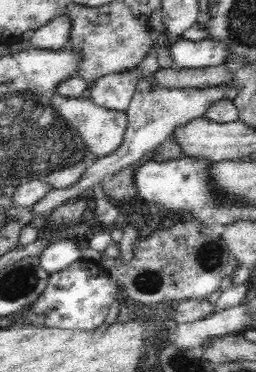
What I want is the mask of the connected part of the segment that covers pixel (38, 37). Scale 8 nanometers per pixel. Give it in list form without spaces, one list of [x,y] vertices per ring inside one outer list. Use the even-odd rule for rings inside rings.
[[[66,16],[53,18],[51,22],[32,31],[31,46],[33,49],[60,52],[70,45],[70,22]]]

